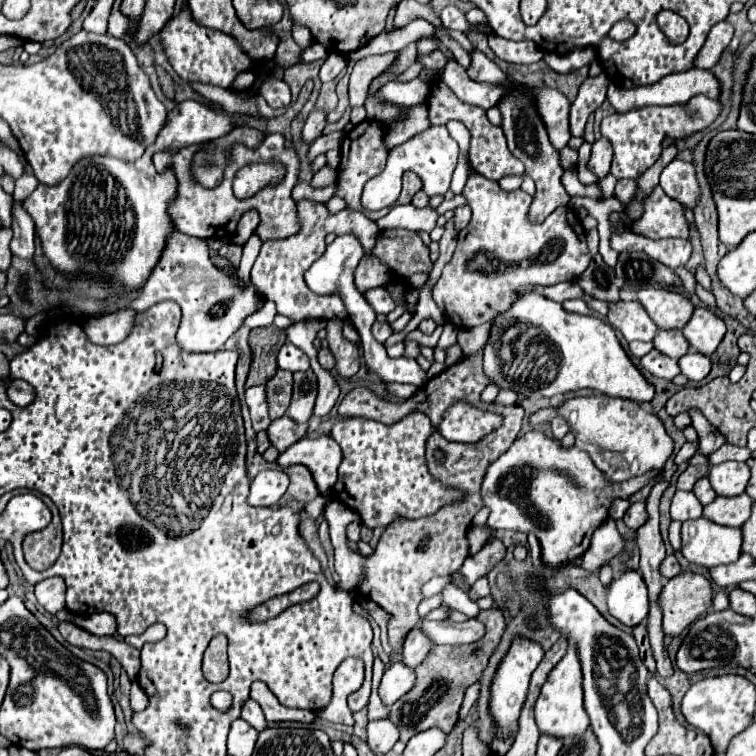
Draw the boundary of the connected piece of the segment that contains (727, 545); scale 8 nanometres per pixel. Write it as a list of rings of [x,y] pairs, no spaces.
[[[696,518],[682,524],[682,554],[688,562],[706,568],[730,564],[738,560],[740,546],[740,528],[718,526],[706,518]]]

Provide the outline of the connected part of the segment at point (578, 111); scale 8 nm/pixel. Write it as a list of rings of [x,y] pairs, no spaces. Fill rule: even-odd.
[[[605,71],[594,78],[586,78],[580,84],[578,96],[570,108],[570,132],[572,136],[584,134],[584,124],[588,116],[606,100],[610,79]]]

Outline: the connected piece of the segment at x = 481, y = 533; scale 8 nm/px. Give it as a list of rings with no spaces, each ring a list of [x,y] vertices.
[[[474,526],[474,528],[470,528],[468,530],[468,542],[470,542],[470,554],[474,554],[474,552],[478,552],[484,544],[486,544],[486,540],[488,540],[488,530],[486,530],[486,526]]]

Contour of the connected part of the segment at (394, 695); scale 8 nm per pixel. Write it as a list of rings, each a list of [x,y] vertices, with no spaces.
[[[402,662],[390,664],[378,686],[378,694],[384,706],[392,706],[398,698],[402,698],[414,686],[414,680],[416,680],[414,670],[410,670]]]

